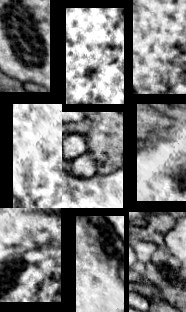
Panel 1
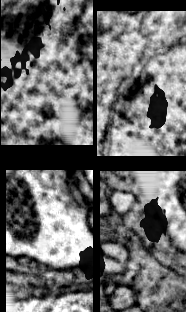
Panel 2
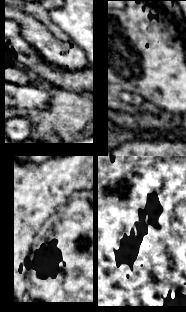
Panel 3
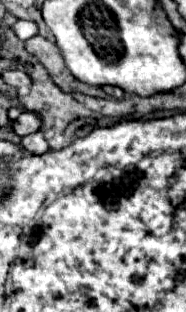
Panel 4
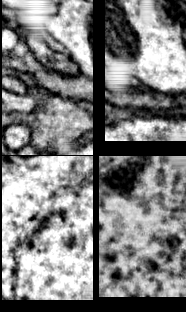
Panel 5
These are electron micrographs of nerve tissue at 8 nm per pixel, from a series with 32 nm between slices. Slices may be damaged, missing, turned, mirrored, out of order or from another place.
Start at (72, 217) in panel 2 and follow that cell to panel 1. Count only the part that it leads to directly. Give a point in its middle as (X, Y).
(44, 38)

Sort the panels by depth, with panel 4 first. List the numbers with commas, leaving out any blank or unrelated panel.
4, 2, 1, 5, 3

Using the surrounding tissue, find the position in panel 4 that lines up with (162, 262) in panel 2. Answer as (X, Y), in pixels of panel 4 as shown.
(63, 92)

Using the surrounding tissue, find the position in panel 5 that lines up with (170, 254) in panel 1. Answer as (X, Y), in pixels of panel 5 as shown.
(49, 35)

